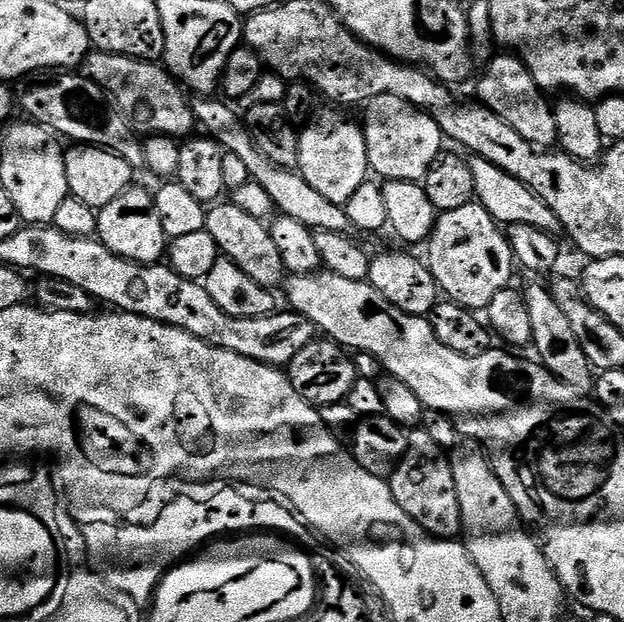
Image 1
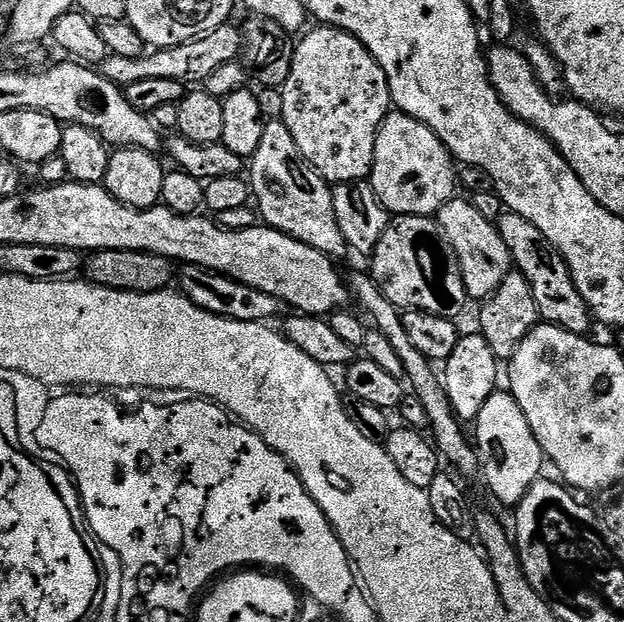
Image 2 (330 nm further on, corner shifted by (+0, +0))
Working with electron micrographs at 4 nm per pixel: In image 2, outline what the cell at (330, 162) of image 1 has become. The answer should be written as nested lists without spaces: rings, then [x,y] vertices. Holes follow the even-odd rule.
[[[327,26],[307,32],[299,37],[290,78],[280,89],[284,125],[294,134],[298,150],[329,185],[368,180],[378,130],[393,107],[386,74],[354,34]]]

